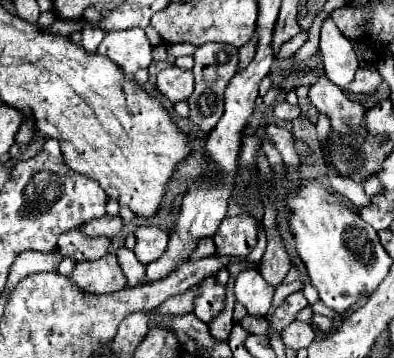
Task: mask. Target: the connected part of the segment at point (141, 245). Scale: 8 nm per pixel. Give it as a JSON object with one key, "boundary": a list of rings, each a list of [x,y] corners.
{"boundary":[[[140,226],[136,230],[134,254],[142,264],[150,264],[164,254],[166,244],[168,244],[168,232],[156,226]]]}

